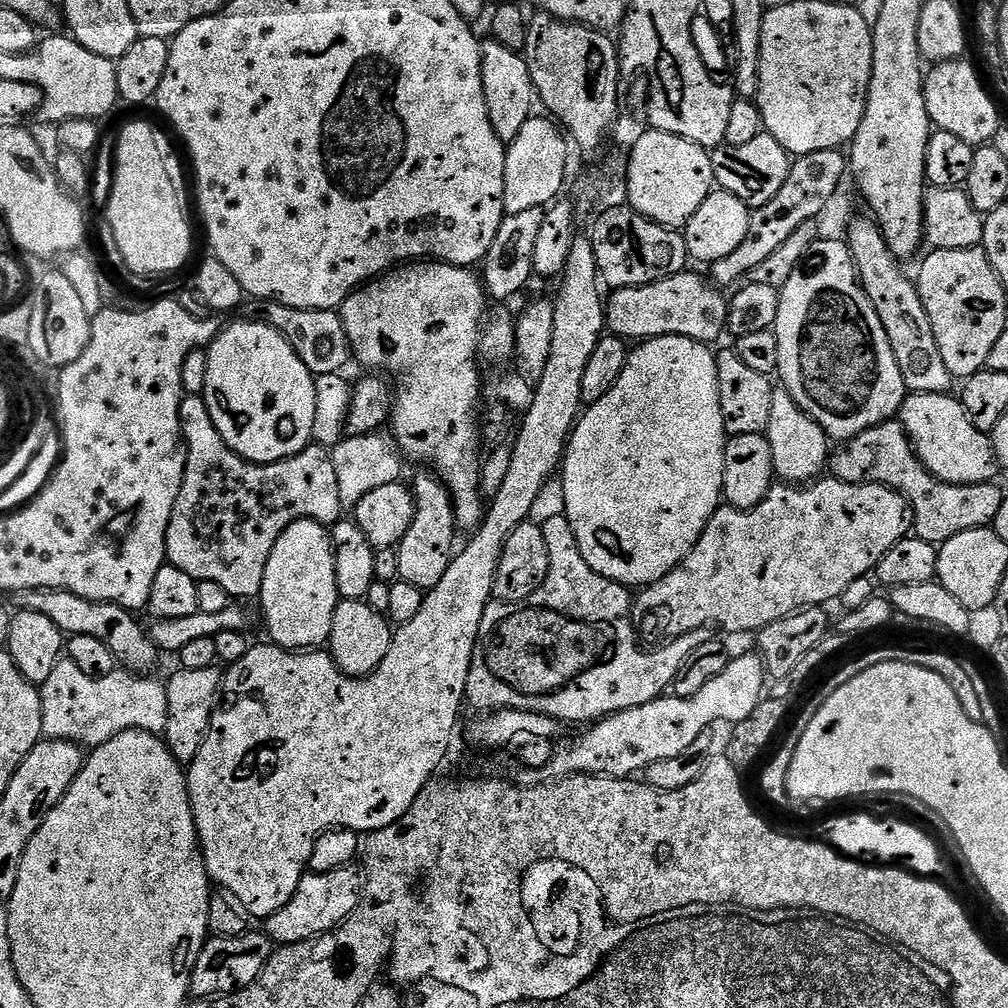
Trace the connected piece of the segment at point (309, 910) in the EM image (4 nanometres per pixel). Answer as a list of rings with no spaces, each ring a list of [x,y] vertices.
[[[349,866],[336,872],[305,874],[290,902],[282,910],[267,917],[266,935],[273,945],[304,944],[308,940],[315,940],[317,936],[331,932],[334,928],[339,928],[360,904],[362,876],[354,869],[355,867]]]

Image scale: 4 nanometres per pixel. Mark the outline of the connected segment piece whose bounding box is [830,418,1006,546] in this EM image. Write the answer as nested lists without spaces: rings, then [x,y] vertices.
[[[893,418],[858,434],[852,440],[845,440],[840,448],[831,453],[830,472],[833,477],[847,484],[881,484],[887,488],[893,488],[900,496],[908,501],[908,507],[912,513],[914,532],[919,539],[934,545],[944,544],[954,534],[962,534],[962,530],[974,530],[986,528],[991,525],[994,514],[998,514],[998,506],[1002,506],[1002,498],[1006,494],[1005,489],[1000,489],[996,482],[986,484],[947,484],[926,471],[924,465],[916,457],[916,450],[912,447],[912,441],[904,430],[899,419]]]

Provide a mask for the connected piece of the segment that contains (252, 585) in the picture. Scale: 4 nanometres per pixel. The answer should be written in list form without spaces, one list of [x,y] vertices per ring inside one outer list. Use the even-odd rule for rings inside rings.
[[[185,395],[180,402],[180,430],[184,452],[184,477],[174,510],[170,514],[170,526],[166,534],[167,563],[186,570],[197,582],[218,582],[230,598],[240,600],[259,597],[266,562],[274,550],[274,542],[295,520],[313,520],[331,526],[341,519],[337,475],[329,449],[309,446],[288,460],[273,464],[251,464],[244,460],[218,434],[214,418],[206,406],[203,395]]]

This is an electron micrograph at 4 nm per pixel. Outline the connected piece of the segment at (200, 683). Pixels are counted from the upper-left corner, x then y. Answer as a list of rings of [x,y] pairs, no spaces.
[[[213,666],[206,670],[176,670],[166,680],[168,690],[168,721],[162,736],[168,745],[170,754],[181,766],[190,766],[198,758],[204,740],[212,725],[212,713],[218,707],[218,697],[222,692],[222,672]]]

